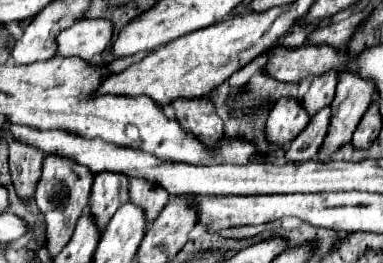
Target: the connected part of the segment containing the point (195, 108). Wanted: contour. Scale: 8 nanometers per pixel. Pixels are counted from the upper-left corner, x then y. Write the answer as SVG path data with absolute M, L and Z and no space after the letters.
M209 97L177 99L171 105L177 113L177 121L181 123L181 127L185 127L185 131L189 131L191 135L201 137L207 147L213 147L213 143L223 137L223 121L215 113Z

